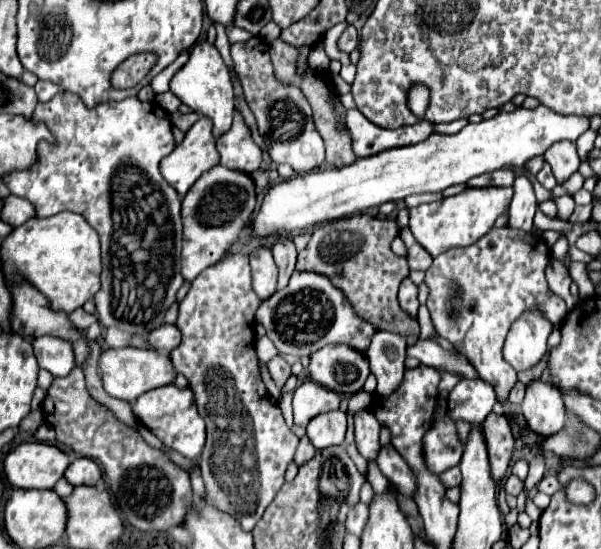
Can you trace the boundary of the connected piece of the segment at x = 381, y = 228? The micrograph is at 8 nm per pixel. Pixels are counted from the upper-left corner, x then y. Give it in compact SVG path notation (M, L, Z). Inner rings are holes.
M365 213L345 217L341 221L329 221L319 225L309 245L299 253L297 271L317 271L327 275L335 287L339 287L355 311L377 325L383 331L397 333L401 337L415 335L419 339L419 323L399 307L397 289L409 275L405 257L397 257L391 251L391 241L399 235L399 225L393 219L377 219Z

